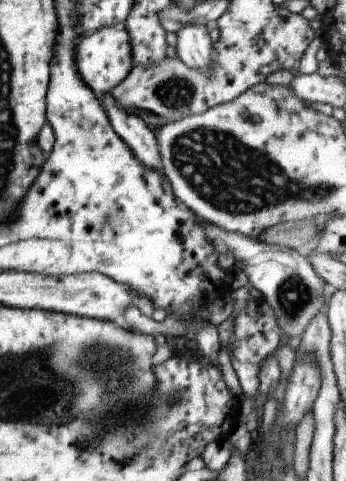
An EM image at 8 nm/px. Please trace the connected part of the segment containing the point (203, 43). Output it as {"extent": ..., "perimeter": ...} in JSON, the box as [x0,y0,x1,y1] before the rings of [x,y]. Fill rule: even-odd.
{"extent":[175,24,211,72],"perimeter":[[[185,24],[175,30],[176,56],[187,66],[199,72],[209,70],[211,40],[203,24]]]}

